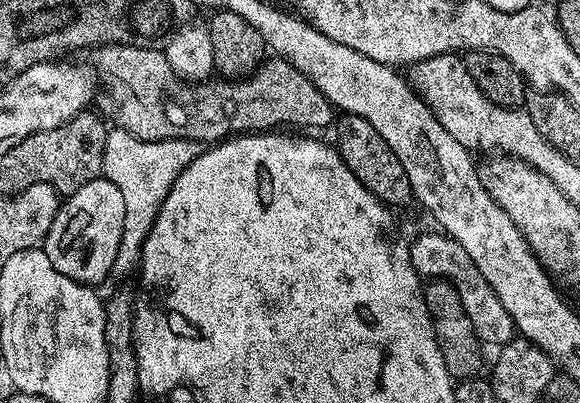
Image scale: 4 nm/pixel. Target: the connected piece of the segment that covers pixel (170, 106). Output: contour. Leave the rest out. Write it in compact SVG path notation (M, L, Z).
M100 45L94 50L93 60L94 68L97 70L98 76L107 84L107 113L106 116L118 128L124 129L126 133L131 133L137 139L142 141L168 141L169 139L189 139L200 143L218 143L232 135L246 135L252 131L271 131L276 127L291 127L287 125L308 125L311 129L323 129L332 124L336 120L337 110L331 101L323 92L319 90L314 83L307 78L301 71L297 71L297 67L293 67L284 57L272 56L270 59L264 60L263 64L255 70L249 77L242 79L204 79L194 83L188 83L183 78L178 77L173 71L173 67L169 67L169 59L166 52L162 48L142 49L141 47L133 47L132 45Z

